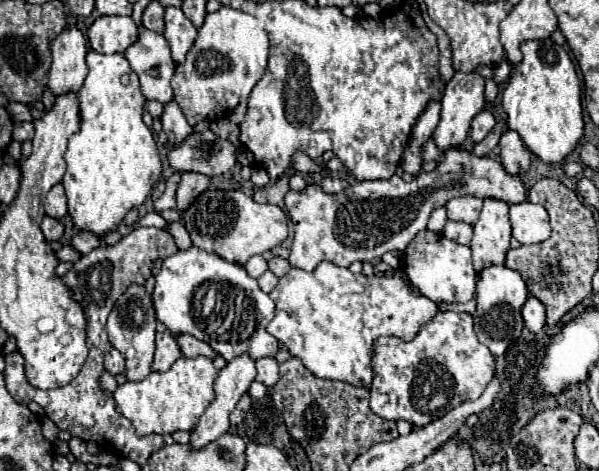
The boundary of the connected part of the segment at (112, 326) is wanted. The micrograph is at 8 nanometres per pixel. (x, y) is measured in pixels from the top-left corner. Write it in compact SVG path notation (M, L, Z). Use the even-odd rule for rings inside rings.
M131 284L115 302L109 320L107 320L107 334L109 342L123 354L127 360L125 376L129 382L139 382L151 372L153 362L153 350L155 350L155 310L151 294L145 290L145 286Z

